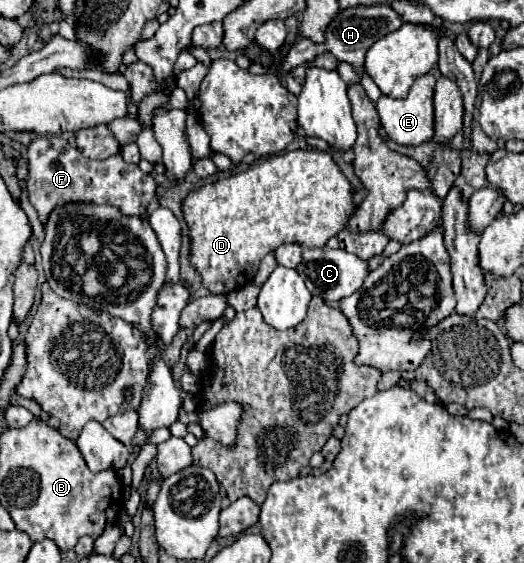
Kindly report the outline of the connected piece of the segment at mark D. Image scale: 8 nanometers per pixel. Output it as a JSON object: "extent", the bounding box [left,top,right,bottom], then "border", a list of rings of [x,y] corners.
{"extent":[182,149,356,295],"border":[[[296,149],[258,161],[244,173],[234,173],[228,179],[204,185],[184,199],[182,211],[192,239],[190,261],[200,271],[204,285],[218,295],[230,293],[250,283],[264,255],[276,251],[276,247],[284,243],[298,243],[302,247],[324,247],[330,237],[338,235],[346,227],[348,219],[356,211],[356,205],[354,189],[340,167],[334,163],[330,153],[318,149]]]}

